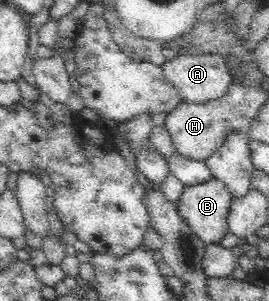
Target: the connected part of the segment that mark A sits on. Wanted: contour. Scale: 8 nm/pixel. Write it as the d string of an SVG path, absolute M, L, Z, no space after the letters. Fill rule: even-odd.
M206 51L199 54L184 53L162 64L165 76L180 92L181 100L191 105L201 105L208 101L219 99L228 92L233 84L233 76L230 74L227 58L215 51Z

